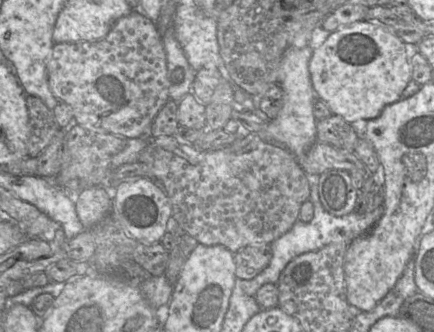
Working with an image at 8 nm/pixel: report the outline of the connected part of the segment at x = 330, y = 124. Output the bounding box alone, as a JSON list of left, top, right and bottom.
[316,113,357,152]

